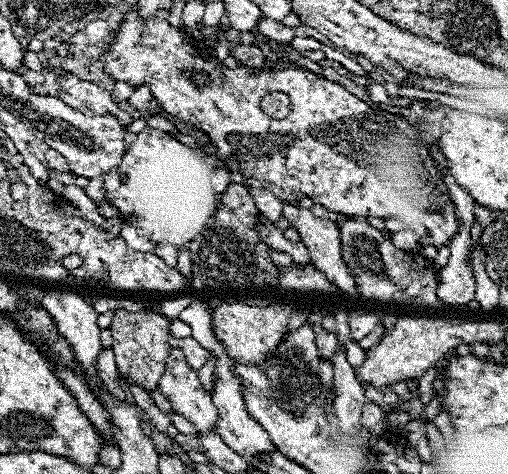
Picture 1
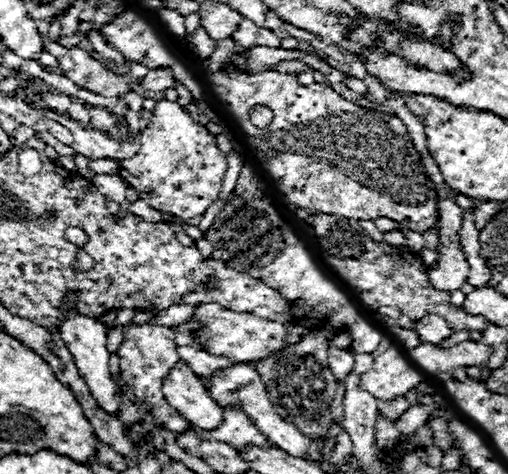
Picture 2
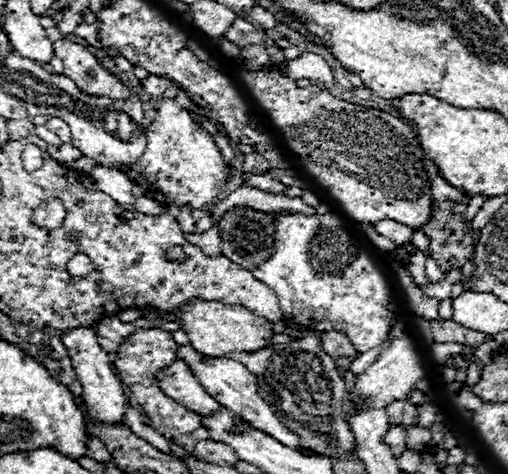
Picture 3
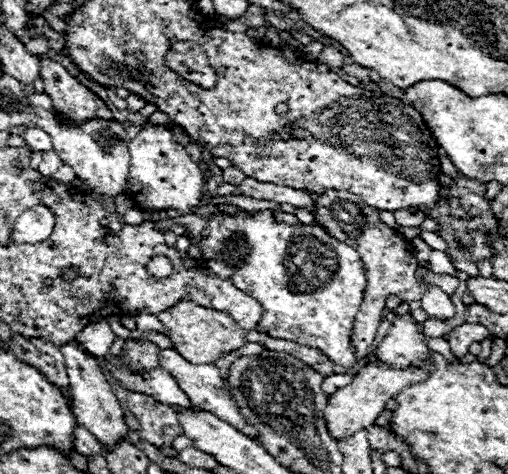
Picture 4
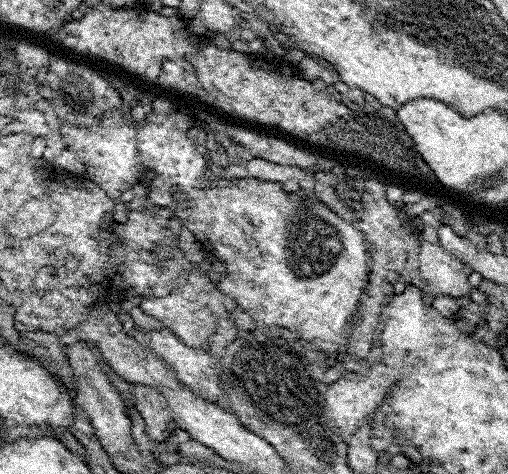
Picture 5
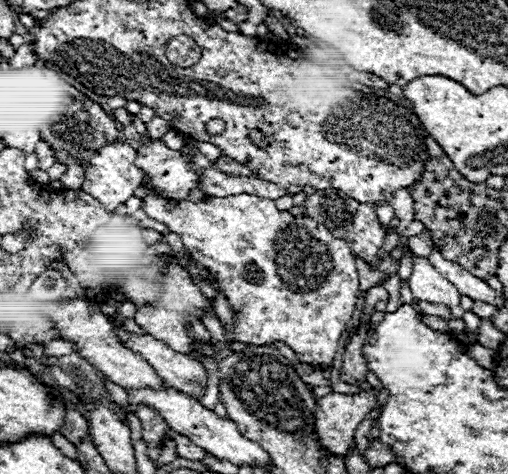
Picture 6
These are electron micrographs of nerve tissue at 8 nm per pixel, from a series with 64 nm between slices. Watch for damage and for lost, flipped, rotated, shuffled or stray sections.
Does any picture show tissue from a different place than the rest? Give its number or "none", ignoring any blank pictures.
none

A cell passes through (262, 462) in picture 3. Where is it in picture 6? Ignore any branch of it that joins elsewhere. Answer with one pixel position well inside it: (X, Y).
(186, 416)

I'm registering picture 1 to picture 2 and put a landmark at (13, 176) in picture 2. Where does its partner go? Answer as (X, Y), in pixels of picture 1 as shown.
(2, 200)

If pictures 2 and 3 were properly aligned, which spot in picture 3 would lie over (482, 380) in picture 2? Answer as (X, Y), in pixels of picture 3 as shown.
(471, 388)

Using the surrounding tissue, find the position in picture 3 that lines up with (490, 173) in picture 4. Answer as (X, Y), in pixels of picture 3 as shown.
(478, 182)

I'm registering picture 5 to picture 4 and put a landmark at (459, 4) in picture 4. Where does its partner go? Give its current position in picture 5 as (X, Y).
(453, 22)

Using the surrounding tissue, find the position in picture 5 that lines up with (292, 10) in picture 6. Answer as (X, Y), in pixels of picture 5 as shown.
(287, 25)

